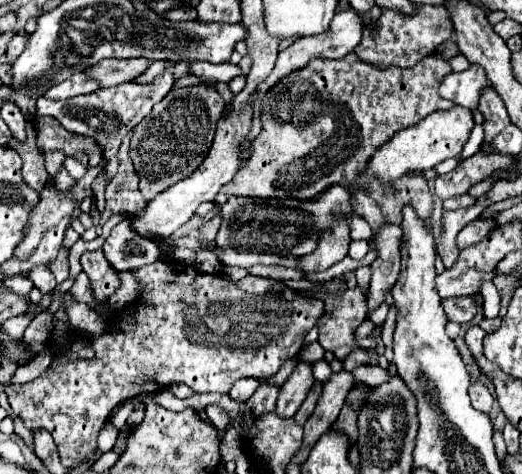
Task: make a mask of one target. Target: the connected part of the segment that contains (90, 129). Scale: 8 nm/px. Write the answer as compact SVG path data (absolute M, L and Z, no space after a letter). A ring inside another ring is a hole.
M167 67L161 75L155 77L153 83L147 85L137 85L137 83L123 83L117 87L107 87L107 89L97 89L93 93L87 95L77 95L65 101L51 101L45 97L37 99L37 115L51 115L55 117L65 129L79 133L79 135L87 135L93 137L105 153L107 159L107 175L113 177L117 173L119 167L119 145L121 139L143 119L149 115L149 111L153 109L155 103L159 103L173 87L173 69ZM107 119L107 121L105 121ZM115 121L115 123L109 123Z

